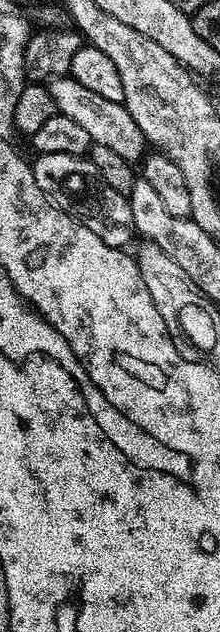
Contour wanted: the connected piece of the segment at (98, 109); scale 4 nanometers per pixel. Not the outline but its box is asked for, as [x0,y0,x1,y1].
[48,76,147,163]

